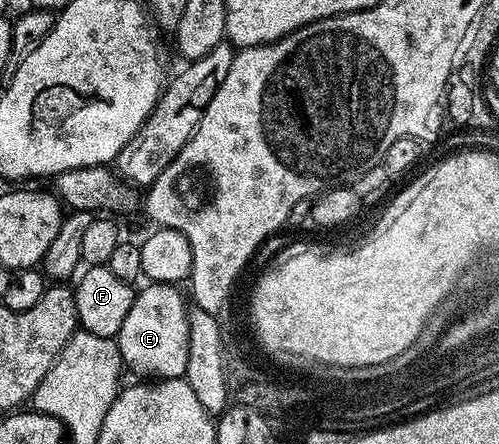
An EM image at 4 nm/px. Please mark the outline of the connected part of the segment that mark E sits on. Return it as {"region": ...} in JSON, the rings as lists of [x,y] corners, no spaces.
{"region":[[[149,283],[146,289],[136,294],[131,303],[131,311],[127,311],[127,319],[123,319],[123,327],[115,338],[124,368],[138,373],[141,379],[181,379],[185,376],[187,367],[187,349],[189,347],[189,311],[181,298],[180,288],[177,285],[158,285]]]}

